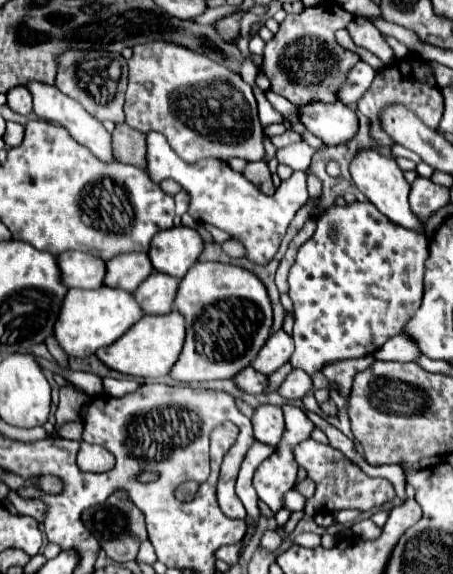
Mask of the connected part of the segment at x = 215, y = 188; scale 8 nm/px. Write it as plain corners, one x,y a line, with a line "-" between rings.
150,131
146,135
146,141
148,141
148,155
146,155
148,175
154,183
160,183
164,179
174,179
188,193
190,197
188,213
196,217
196,221
206,221
230,233
236,241
244,245
248,261
256,265
266,265
272,261
288,229
288,223
292,221
298,207
302,207
308,201
304,171
294,171
292,177
282,181
278,191
268,197
262,195
254,185
250,185
250,181
242,173
234,171
228,163
222,163
218,159
202,159
190,165
170,149
166,137
162,137
160,133

